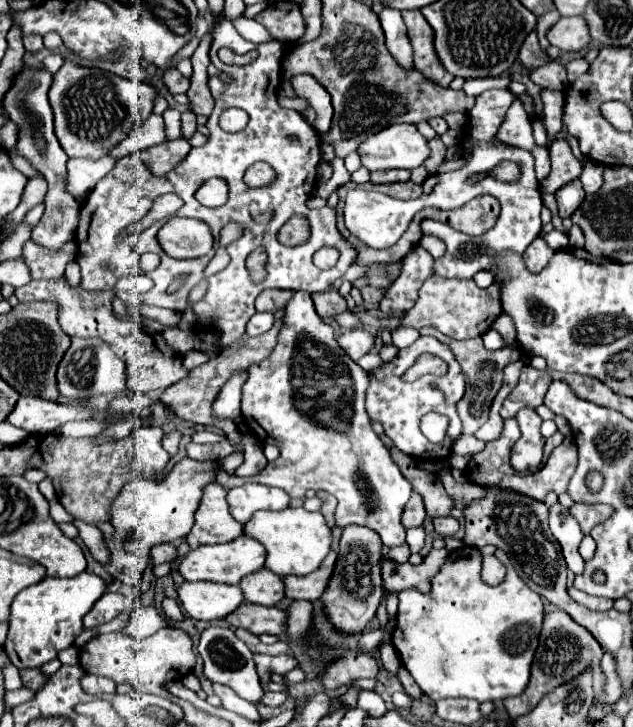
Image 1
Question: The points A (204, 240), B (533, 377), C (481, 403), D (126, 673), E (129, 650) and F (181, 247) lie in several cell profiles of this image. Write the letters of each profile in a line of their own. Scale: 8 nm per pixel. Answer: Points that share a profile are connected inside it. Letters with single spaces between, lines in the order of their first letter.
A F
B
C
D E

